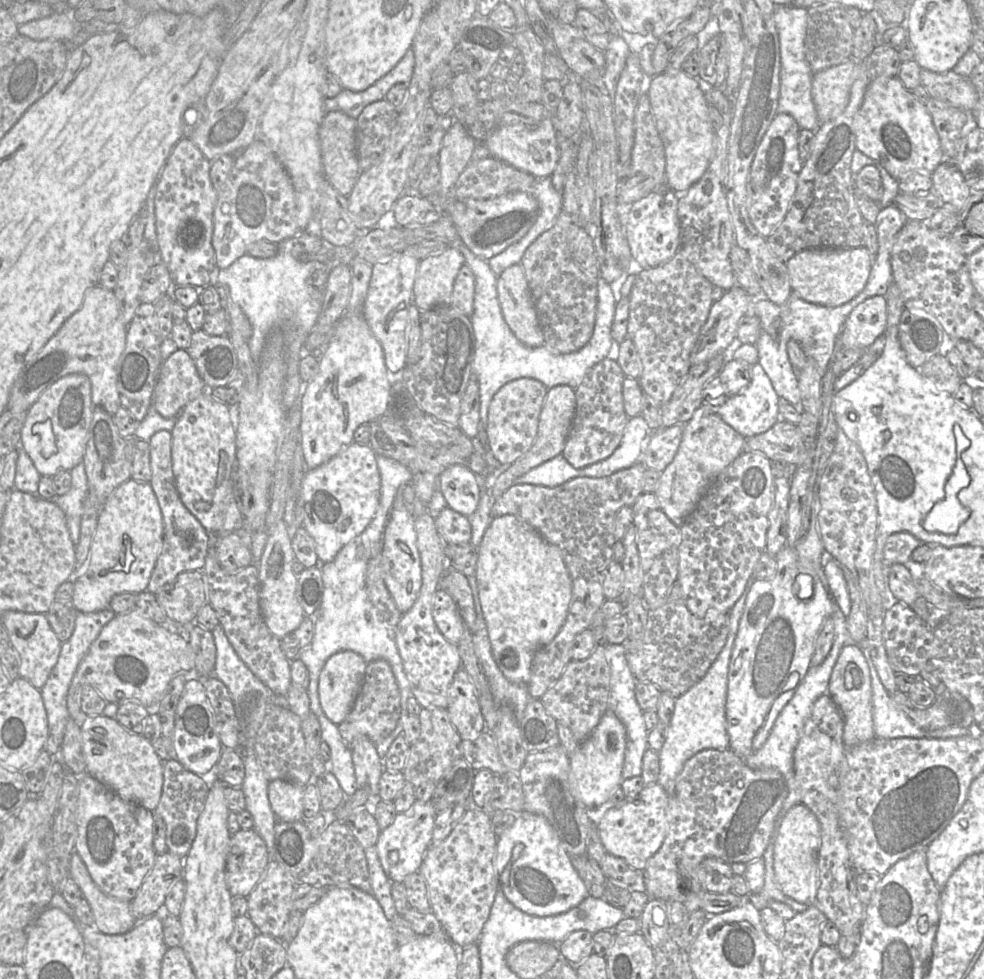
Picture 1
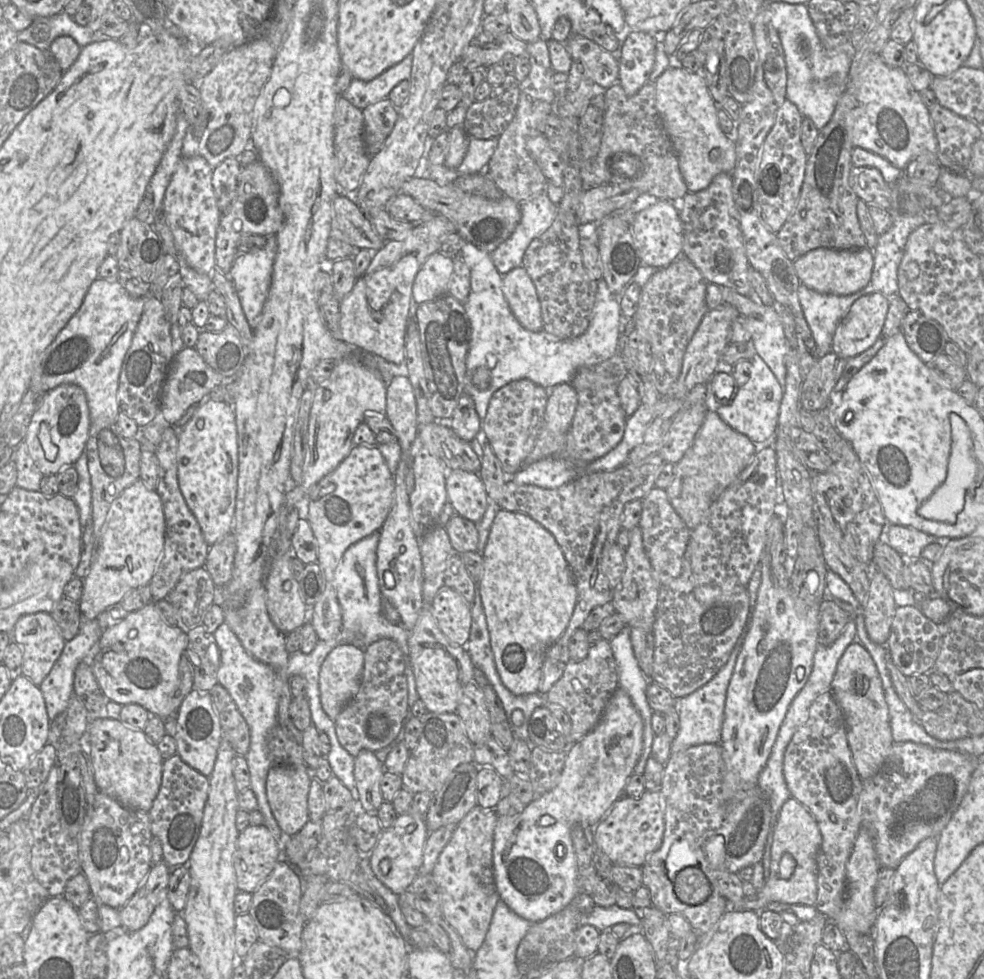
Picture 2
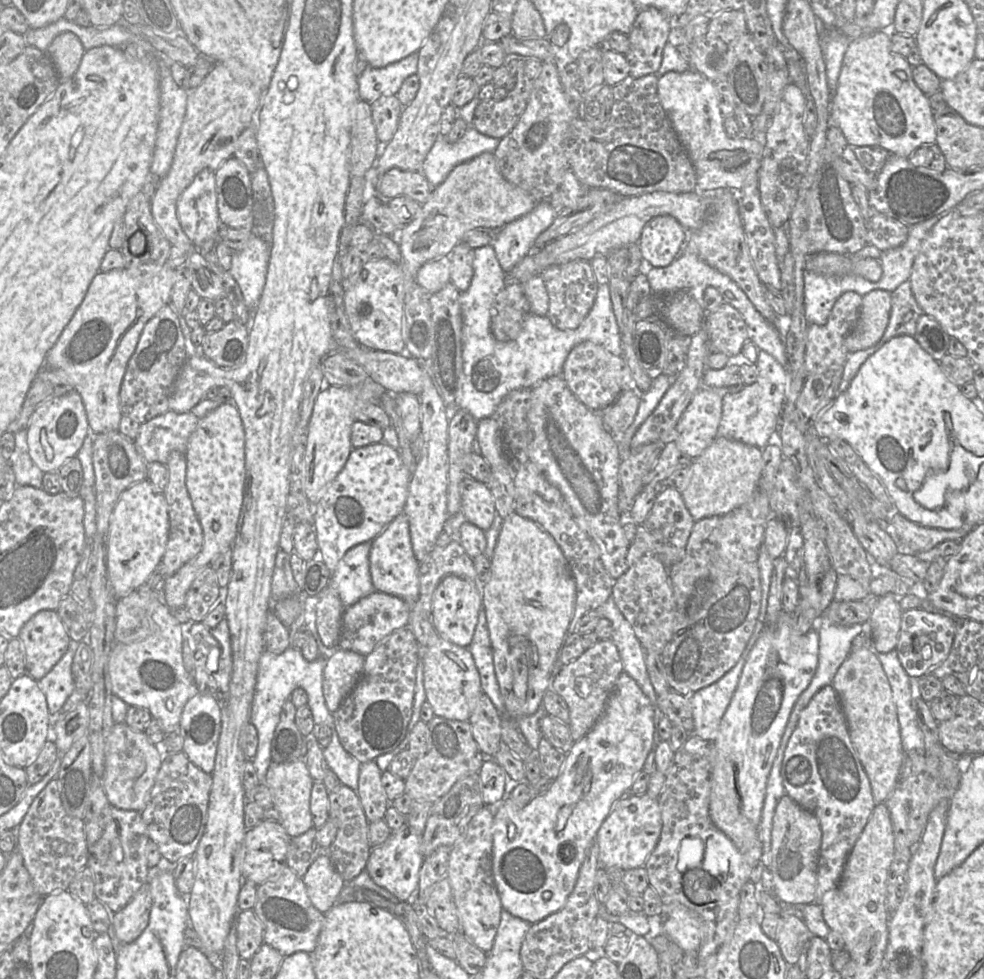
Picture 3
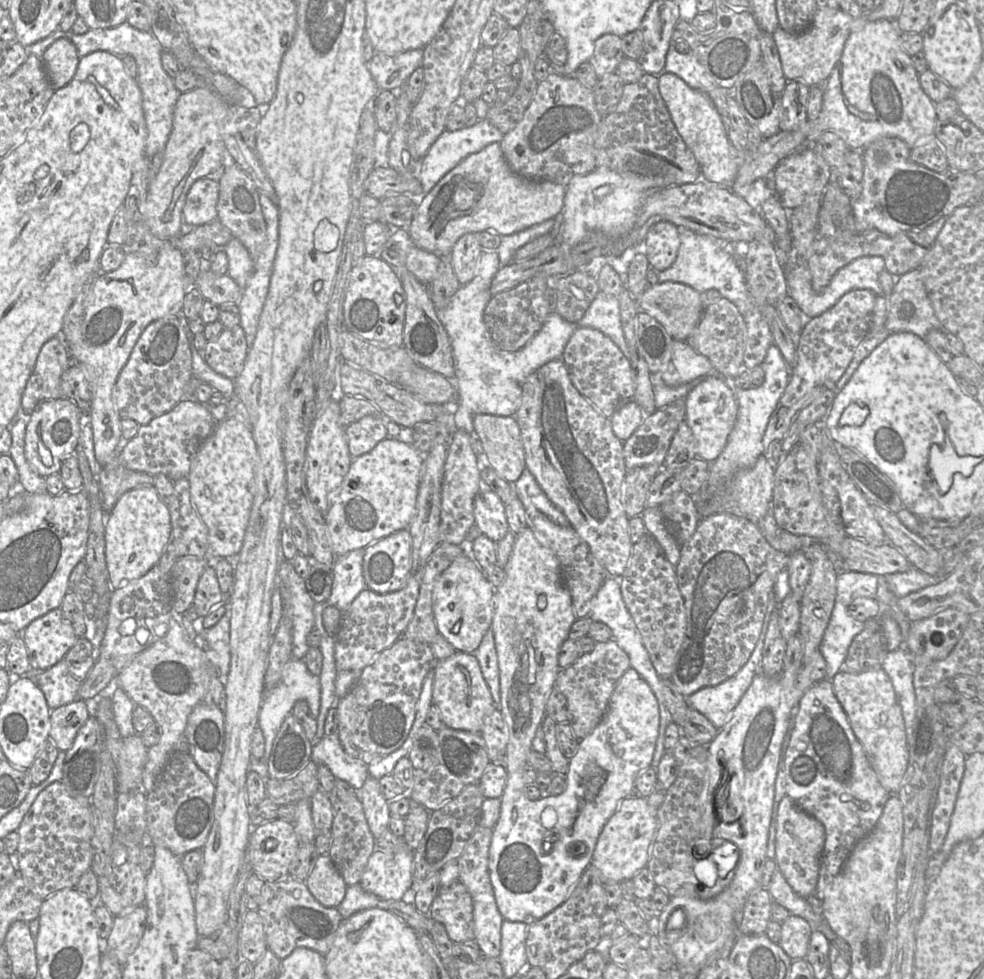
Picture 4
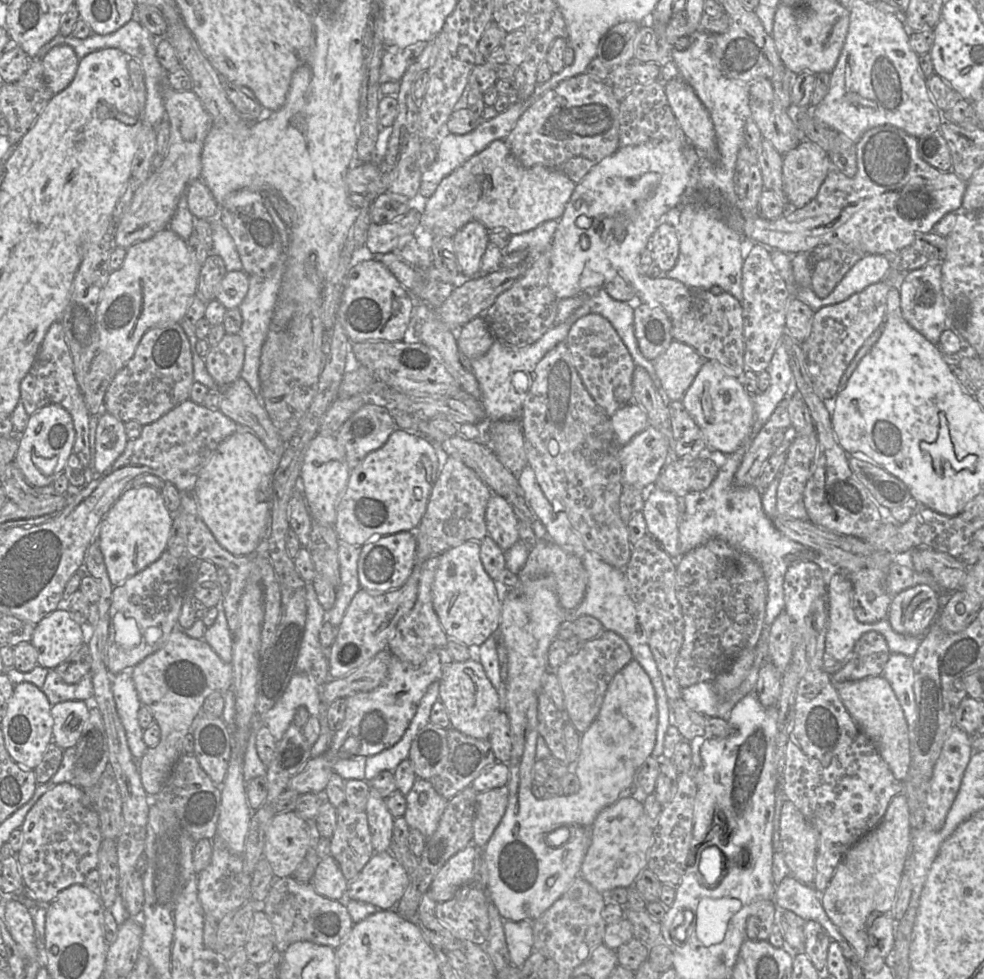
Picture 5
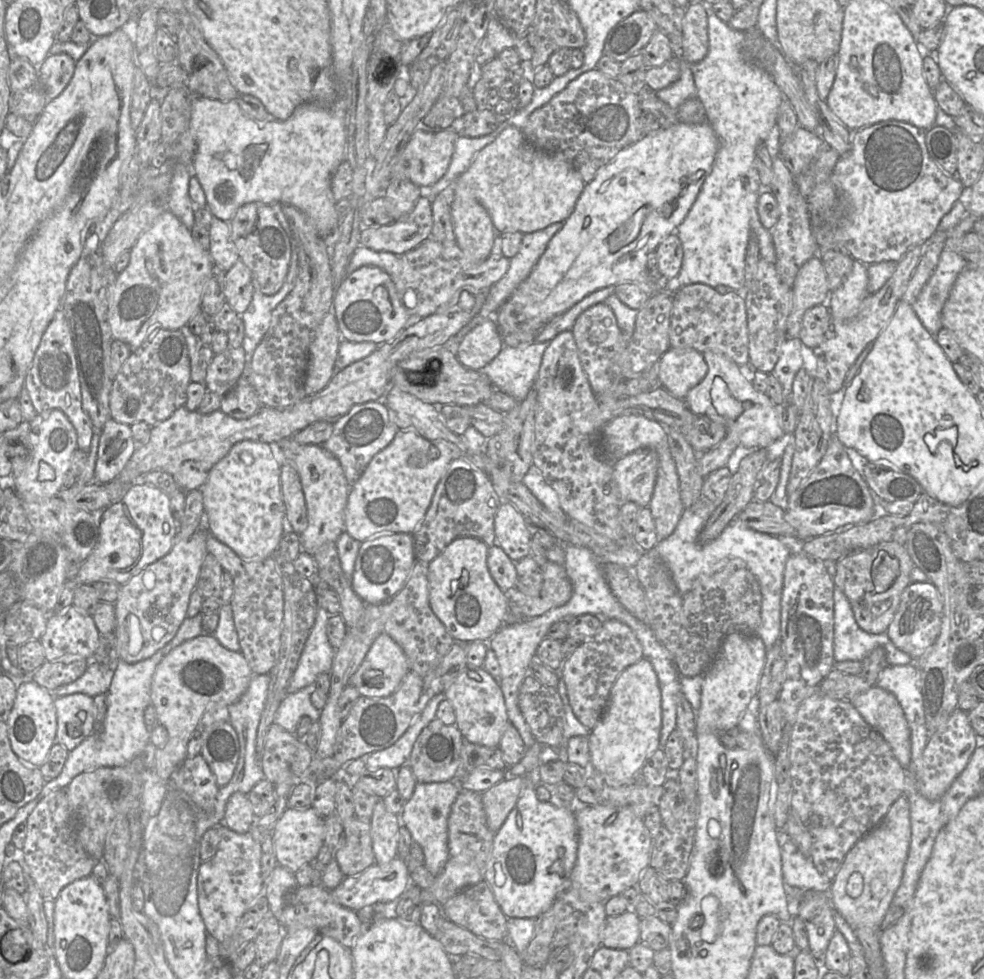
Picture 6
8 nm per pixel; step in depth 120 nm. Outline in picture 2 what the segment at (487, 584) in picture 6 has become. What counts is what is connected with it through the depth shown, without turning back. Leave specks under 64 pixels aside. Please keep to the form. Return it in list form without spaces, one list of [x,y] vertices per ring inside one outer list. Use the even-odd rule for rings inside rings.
[[[444,586],[434,597],[431,610],[450,643],[465,646],[472,624],[471,604],[459,592]]]

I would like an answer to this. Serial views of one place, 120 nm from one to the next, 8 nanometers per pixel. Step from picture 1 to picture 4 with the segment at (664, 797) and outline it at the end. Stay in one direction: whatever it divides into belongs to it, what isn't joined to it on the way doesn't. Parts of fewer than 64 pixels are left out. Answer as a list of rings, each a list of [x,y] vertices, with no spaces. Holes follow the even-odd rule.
[[[632,794],[624,798],[615,813],[605,823],[591,861],[591,864],[598,869],[603,883],[620,883],[632,879],[645,868],[656,834],[657,811],[650,807],[647,797]]]

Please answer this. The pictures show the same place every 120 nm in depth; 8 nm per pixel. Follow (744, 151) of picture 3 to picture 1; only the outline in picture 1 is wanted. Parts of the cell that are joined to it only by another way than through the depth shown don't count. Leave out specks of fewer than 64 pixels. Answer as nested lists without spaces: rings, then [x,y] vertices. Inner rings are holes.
[[[665,70],[648,81],[647,94],[664,146],[667,187],[687,191],[703,176],[715,153],[715,132],[704,97],[705,86],[682,70]]]

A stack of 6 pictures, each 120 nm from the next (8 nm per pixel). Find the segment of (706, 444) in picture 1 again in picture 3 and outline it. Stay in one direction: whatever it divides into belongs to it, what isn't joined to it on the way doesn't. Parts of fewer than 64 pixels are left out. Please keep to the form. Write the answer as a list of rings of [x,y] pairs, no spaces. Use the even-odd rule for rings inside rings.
[[[717,436],[717,438],[704,450],[704,452],[700,456],[693,459],[692,468],[691,468],[691,478],[690,478],[687,486],[681,492],[681,494],[682,494],[682,497],[683,497],[683,500],[685,502],[687,509],[689,510],[690,514],[692,515],[692,517],[695,521],[698,521],[698,520],[706,518],[706,517],[711,517],[711,516],[722,516],[722,515],[738,508],[739,506],[743,505],[754,495],[754,493],[758,487],[758,484],[759,484],[759,481],[760,481],[760,478],[762,475],[762,470],[764,467],[762,451],[763,451],[763,449],[758,448],[756,446],[745,444],[741,441],[734,440],[731,438]]]

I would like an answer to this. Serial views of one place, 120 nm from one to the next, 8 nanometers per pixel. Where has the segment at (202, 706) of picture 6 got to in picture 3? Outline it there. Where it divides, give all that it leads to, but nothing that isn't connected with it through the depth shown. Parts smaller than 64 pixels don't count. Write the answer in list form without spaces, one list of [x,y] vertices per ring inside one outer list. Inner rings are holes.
[[[165,602],[158,605],[152,614],[152,619],[158,626],[158,631],[141,641],[130,644],[116,642],[110,652],[108,669],[113,694],[128,706],[139,706],[148,710],[152,718],[159,722],[163,732],[167,735],[179,731],[183,708],[189,698],[199,693],[199,691],[184,667],[181,623],[172,615],[171,609]]]

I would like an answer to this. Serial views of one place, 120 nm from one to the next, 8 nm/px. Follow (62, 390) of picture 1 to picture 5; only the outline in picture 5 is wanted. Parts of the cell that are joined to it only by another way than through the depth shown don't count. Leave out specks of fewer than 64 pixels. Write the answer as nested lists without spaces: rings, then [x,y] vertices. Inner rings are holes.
[[[48,404],[30,415],[26,429],[20,435],[14,460],[29,485],[34,488],[45,487],[64,474],[67,460],[73,453],[75,436],[72,417],[61,405]]]

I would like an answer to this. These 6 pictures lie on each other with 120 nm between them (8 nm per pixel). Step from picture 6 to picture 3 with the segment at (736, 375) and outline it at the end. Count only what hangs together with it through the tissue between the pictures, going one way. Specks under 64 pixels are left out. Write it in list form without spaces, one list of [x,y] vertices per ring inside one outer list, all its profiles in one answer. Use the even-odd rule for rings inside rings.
[[[708,387],[693,396],[671,438],[683,456],[697,458],[719,436],[722,399],[720,391]]]

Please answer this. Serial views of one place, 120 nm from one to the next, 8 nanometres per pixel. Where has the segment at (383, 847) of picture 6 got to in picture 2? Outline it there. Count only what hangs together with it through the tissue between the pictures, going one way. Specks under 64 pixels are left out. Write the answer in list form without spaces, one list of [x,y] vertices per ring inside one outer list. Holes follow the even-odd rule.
[[[362,749],[355,757],[354,779],[359,810],[368,813],[377,812],[384,801],[380,790],[384,771],[383,763],[378,760],[375,752]]]

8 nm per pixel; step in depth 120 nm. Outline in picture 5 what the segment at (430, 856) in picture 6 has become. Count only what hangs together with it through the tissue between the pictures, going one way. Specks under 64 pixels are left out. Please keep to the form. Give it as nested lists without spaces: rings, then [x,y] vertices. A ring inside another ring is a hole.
[[[416,778],[405,796],[403,815],[410,829],[416,829],[428,839],[436,831],[449,800],[439,795],[428,780]]]

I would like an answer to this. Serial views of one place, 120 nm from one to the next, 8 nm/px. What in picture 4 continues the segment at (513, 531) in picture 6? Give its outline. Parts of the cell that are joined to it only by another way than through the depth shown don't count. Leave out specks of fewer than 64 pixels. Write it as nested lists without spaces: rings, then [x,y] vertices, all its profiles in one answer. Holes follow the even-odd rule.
[[[483,487],[474,500],[475,524],[483,535],[494,542],[502,540],[510,531],[505,504],[491,489]]]

